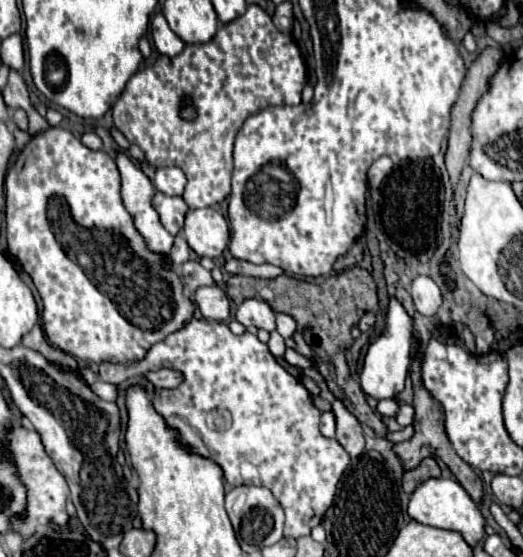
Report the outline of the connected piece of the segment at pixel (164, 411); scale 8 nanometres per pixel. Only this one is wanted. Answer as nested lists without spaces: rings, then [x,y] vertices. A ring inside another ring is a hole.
[[[191,318],[183,328],[165,336],[161,342],[153,344],[145,358],[132,365],[113,364],[104,361],[99,365],[99,376],[103,381],[119,386],[116,404],[121,416],[120,447],[125,451],[125,432],[127,430],[127,409],[125,390],[133,384],[144,384],[151,394],[151,402],[155,412],[159,412],[165,424],[177,432],[177,440],[189,448],[189,452],[213,460],[223,470],[225,482],[231,486],[241,484],[257,484],[265,486],[273,492],[279,504],[285,510],[285,536],[299,538],[309,536],[311,528],[317,526],[333,502],[335,486],[349,466],[349,454],[343,446],[331,438],[323,438],[319,434],[319,418],[321,412],[311,402],[305,386],[291,376],[271,354],[269,346],[261,342],[255,334],[243,332],[235,336],[225,322],[209,322],[205,318]],[[173,368],[179,370],[183,382],[177,388],[153,388],[141,377],[149,370]],[[243,466],[249,466],[249,476],[243,476]]]

